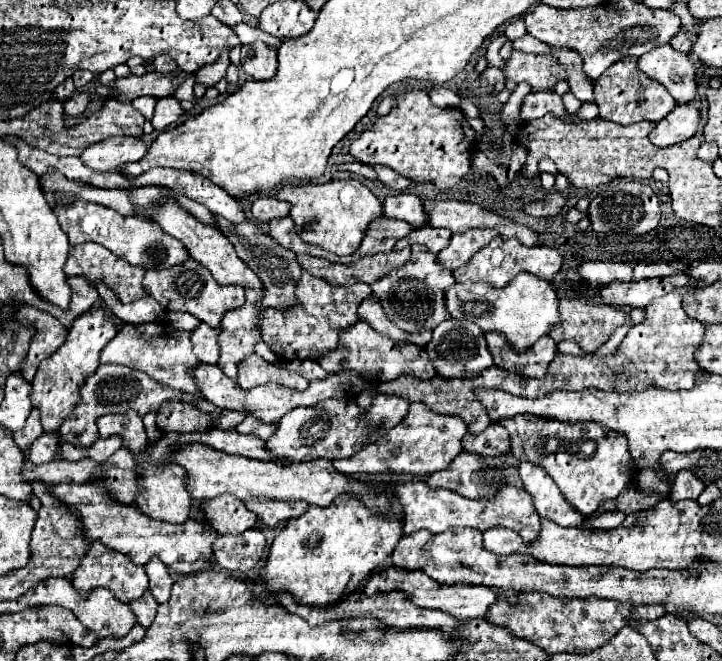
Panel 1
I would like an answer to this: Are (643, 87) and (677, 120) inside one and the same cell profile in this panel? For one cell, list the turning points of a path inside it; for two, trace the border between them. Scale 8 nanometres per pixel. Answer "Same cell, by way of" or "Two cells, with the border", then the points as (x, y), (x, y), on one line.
Two cells, with the border (655, 124), (662, 121), (662, 119), (665, 119), (666, 115), (669, 115), (672, 111), (675, 111), (677, 104)

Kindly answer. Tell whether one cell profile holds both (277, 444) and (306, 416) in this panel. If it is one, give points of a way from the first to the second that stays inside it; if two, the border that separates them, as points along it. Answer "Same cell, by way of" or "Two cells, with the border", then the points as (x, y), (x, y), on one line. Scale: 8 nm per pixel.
Same cell, by way of (292, 429)

